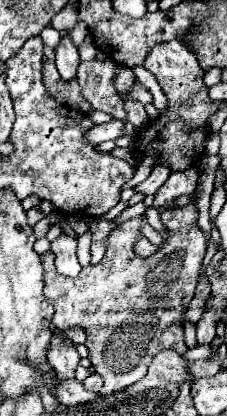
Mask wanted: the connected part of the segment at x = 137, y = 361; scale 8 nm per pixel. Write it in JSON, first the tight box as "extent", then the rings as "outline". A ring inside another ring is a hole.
{"extent":[40,192,208,394],"outline":[[[194,192],[190,196],[190,200],[192,202],[188,202],[182,208],[168,208],[162,212],[162,222],[166,224],[166,228],[170,228],[172,236],[150,258],[142,260],[142,258],[134,256],[134,250],[132,250],[134,242],[140,238],[142,216],[122,222],[108,238],[106,254],[104,254],[102,262],[96,266],[82,268],[82,272],[76,278],[66,278],[56,272],[52,252],[46,252],[40,256],[42,266],[44,266],[44,296],[56,310],[54,320],[64,322],[64,330],[68,330],[72,326],[82,326],[88,334],[86,346],[90,350],[90,360],[94,364],[96,374],[100,374],[104,378],[104,386],[102,386],[100,394],[120,392],[120,390],[128,388],[130,384],[134,384],[136,380],[140,380],[144,376],[148,364],[160,350],[176,350],[178,354],[184,354],[188,350],[184,344],[184,328],[182,328],[184,312],[186,312],[190,300],[194,298],[194,290],[198,284],[198,272],[200,272],[200,266],[202,266],[202,260],[206,254],[206,246],[208,246],[208,240],[196,222],[198,220],[198,206],[196,206],[198,192]],[[156,334],[158,334],[158,344],[140,344],[140,342],[150,340]]]}

